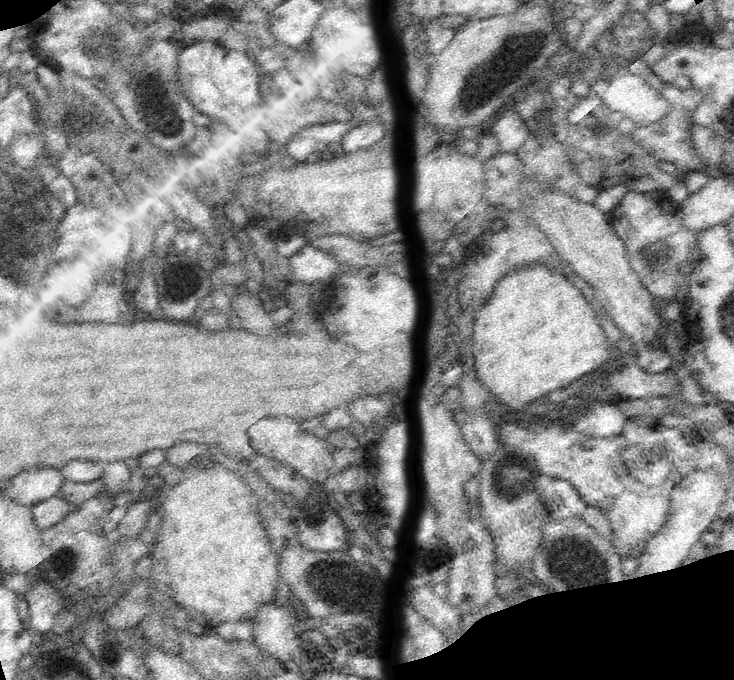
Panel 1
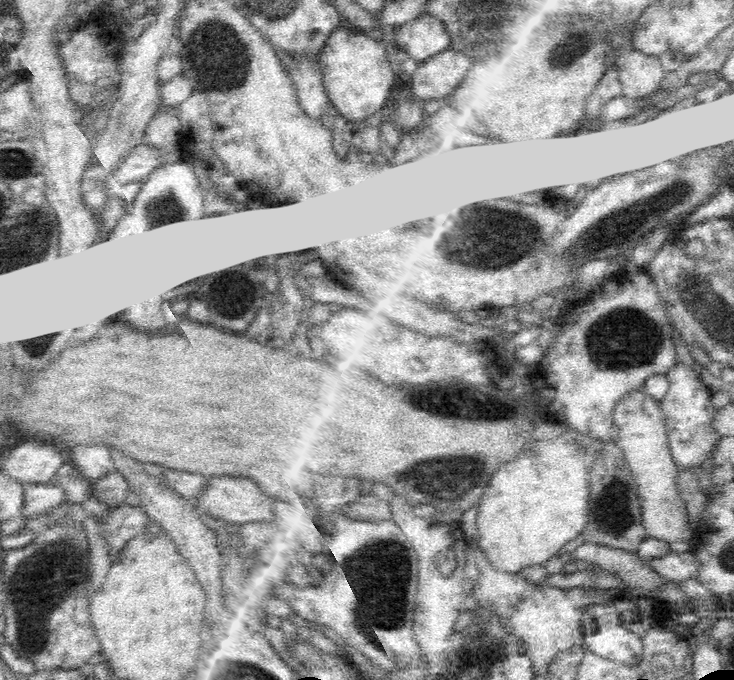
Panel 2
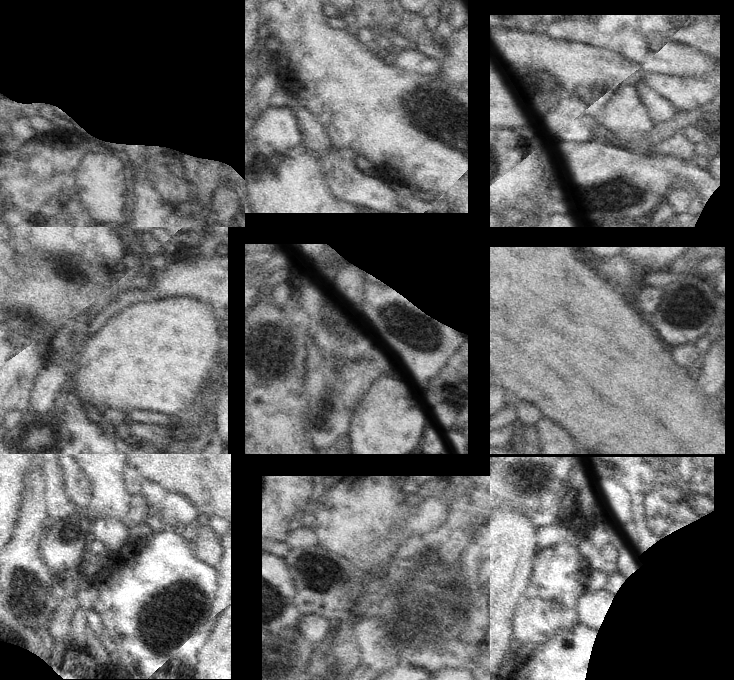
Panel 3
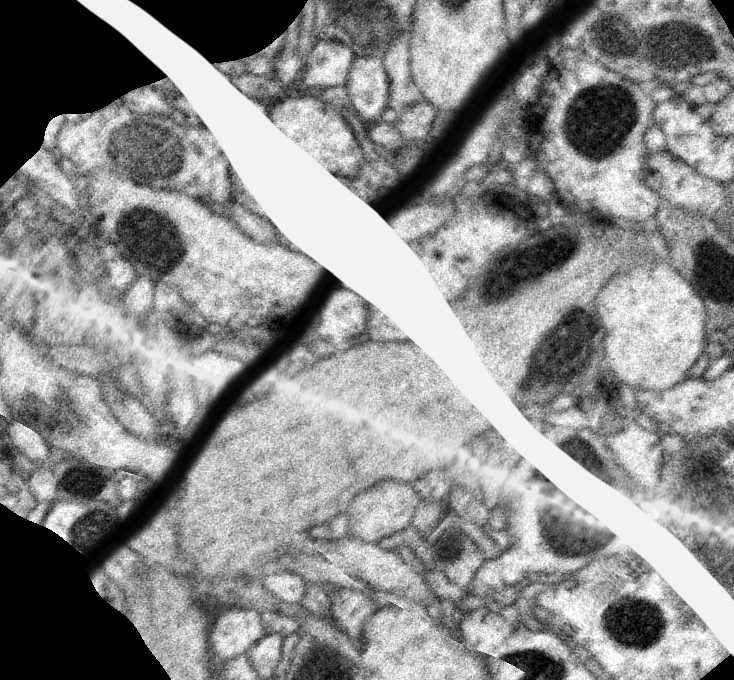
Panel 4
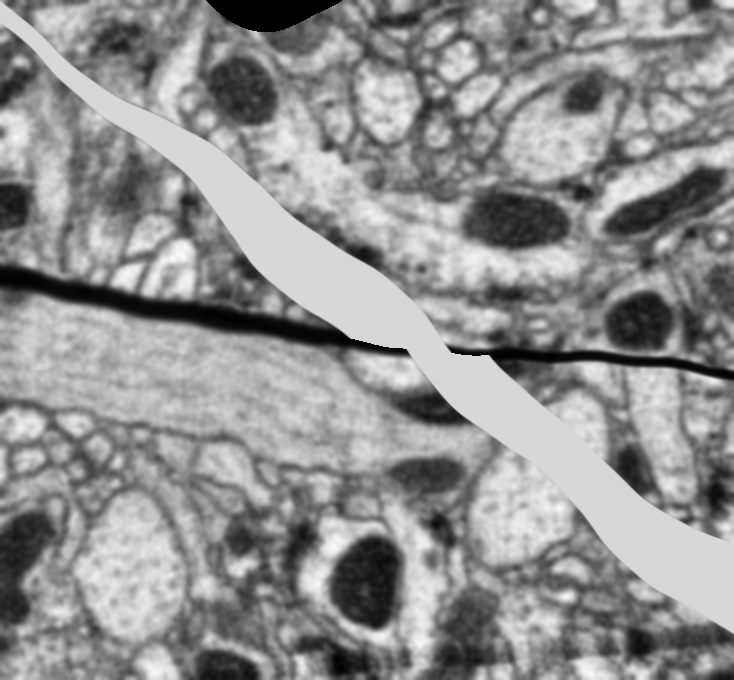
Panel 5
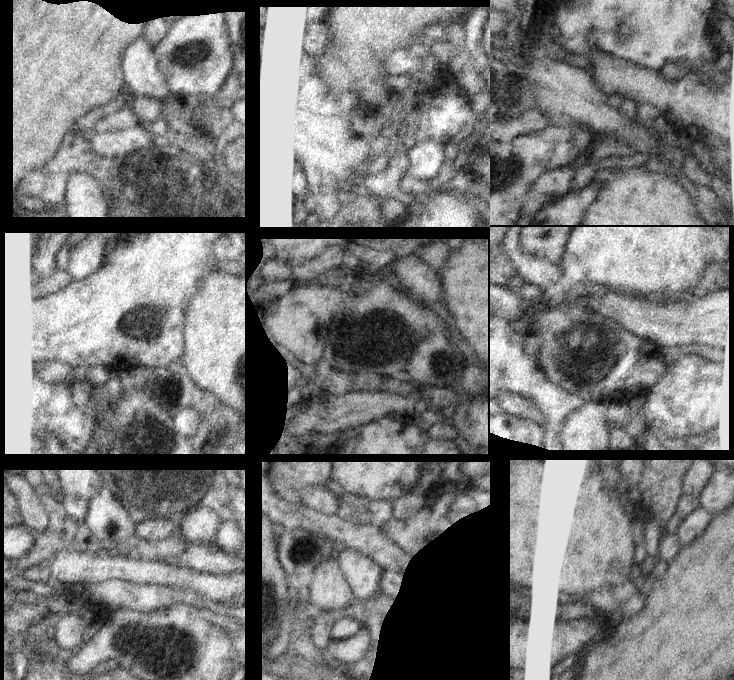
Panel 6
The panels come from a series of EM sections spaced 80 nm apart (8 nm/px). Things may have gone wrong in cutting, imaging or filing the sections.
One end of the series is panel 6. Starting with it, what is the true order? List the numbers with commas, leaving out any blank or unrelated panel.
6, 1, 3, 5, 2, 4

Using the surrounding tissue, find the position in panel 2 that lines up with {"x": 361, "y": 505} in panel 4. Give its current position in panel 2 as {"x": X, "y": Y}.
{"x": 213, "y": 481}

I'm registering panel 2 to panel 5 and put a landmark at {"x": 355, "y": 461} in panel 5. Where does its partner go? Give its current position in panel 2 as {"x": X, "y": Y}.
{"x": 369, "y": 460}

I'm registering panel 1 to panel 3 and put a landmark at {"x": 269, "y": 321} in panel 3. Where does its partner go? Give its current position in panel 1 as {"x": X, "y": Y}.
{"x": 57, "y": 100}

